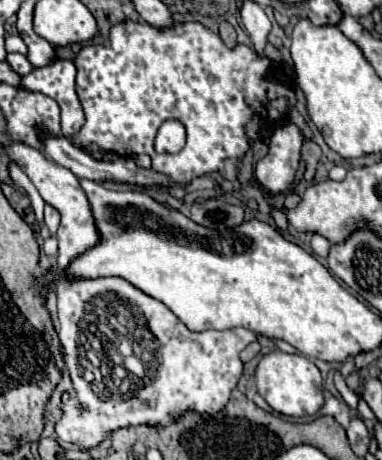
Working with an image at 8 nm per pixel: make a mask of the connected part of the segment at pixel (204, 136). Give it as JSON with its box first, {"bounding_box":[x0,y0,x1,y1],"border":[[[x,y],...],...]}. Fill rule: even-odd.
{"bounding_box":[70,22,294,186],"border":[[[146,22],[116,24],[110,32],[110,48],[84,46],[76,56],[76,69],[76,92],[86,122],[70,142],[82,150],[90,144],[98,144],[100,148],[122,156],[148,154],[152,158],[151,168],[166,174],[176,186],[186,186],[192,178],[216,170],[222,172],[224,178],[234,180],[236,158],[248,150],[244,126],[252,114],[258,114],[268,122],[282,122],[294,106],[294,90],[290,86],[264,78],[264,74],[270,72],[268,58],[258,58],[252,48],[242,44],[236,44],[236,48],[230,50],[222,44],[218,34],[194,22],[174,24],[168,30],[156,30]],[[168,118],[176,118],[186,126],[188,142],[178,154],[154,154],[154,136]]]}

